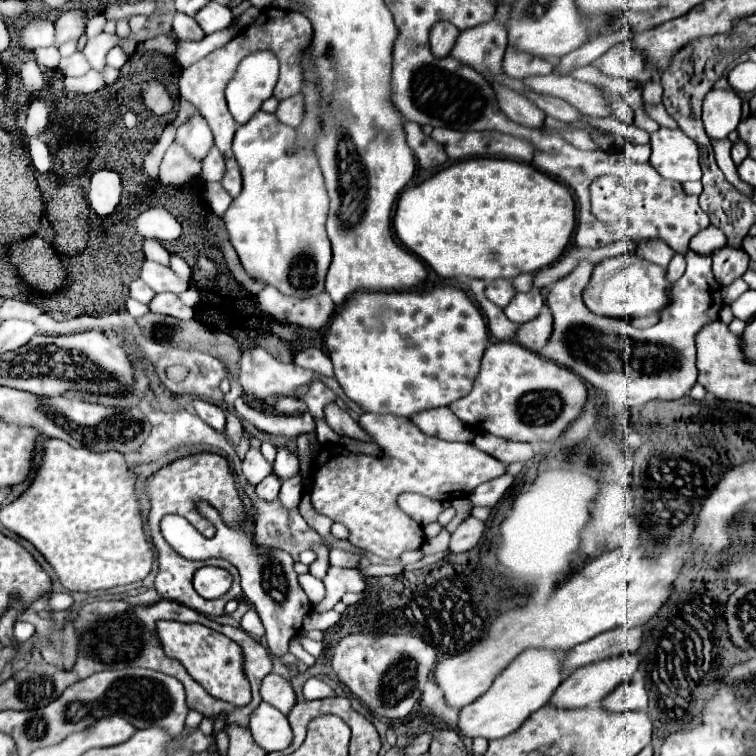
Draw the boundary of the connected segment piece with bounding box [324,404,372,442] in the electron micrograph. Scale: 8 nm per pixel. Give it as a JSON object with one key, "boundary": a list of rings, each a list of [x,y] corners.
{"boundary":[[[328,404],[328,408],[324,410],[326,414],[326,422],[328,426],[340,434],[340,436],[348,436],[348,438],[354,438],[354,440],[360,440],[360,442],[372,442],[370,434],[356,422],[348,416],[346,410],[338,408],[336,404]]]}

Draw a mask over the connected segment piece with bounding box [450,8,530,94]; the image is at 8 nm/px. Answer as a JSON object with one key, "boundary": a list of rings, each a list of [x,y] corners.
{"boundary":[[[498,8],[496,10],[496,16],[488,24],[480,24],[476,28],[462,30],[458,34],[458,38],[456,38],[456,44],[454,44],[452,52],[450,52],[450,56],[456,58],[456,60],[460,60],[460,62],[464,62],[464,64],[468,64],[468,66],[472,66],[476,72],[480,72],[490,82],[508,86],[510,90],[514,90],[518,94],[528,94],[530,88],[522,80],[516,80],[516,78],[506,76],[506,72],[502,70],[502,58],[504,58],[504,52],[506,52],[506,46],[508,46],[506,32],[504,32],[504,28],[500,28],[500,20],[504,20],[504,12],[508,12],[508,8]]]}

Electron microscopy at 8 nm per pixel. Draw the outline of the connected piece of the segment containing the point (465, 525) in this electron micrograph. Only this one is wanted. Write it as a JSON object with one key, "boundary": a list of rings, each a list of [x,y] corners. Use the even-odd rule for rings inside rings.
{"boundary":[[[468,516],[450,536],[450,552],[454,554],[460,554],[460,552],[468,552],[472,550],[480,536],[484,532],[484,522],[474,518],[474,516]]]}

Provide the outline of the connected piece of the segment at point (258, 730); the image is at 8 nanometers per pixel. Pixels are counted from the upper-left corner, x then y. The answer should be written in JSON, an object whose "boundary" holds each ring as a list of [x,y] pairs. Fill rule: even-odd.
{"boundary":[[[260,704],[250,720],[250,730],[258,746],[262,746],[266,752],[284,750],[292,744],[292,730],[288,724],[288,718],[272,708],[270,704]]]}

